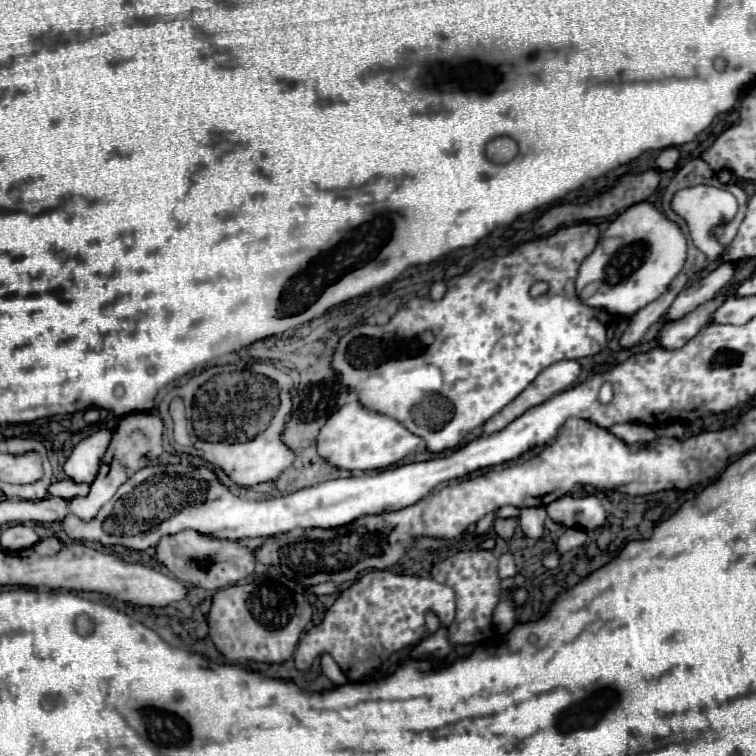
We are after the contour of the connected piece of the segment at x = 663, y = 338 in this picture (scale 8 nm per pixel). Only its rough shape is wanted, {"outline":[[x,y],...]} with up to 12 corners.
{"outline":[[740,285],[724,287],[716,297],[680,321],[666,323],[658,341],[678,349],[696,337],[722,303]]}

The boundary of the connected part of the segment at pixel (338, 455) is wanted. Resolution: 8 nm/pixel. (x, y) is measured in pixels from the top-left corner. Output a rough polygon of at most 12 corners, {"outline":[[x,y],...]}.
{"outline":[[358,401],[316,437],[330,467],[398,465],[422,439]]}

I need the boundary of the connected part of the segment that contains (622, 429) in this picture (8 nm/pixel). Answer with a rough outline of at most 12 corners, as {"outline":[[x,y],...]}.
{"outline":[[644,423],[612,425],[610,433],[628,445],[652,443],[655,432]]}

